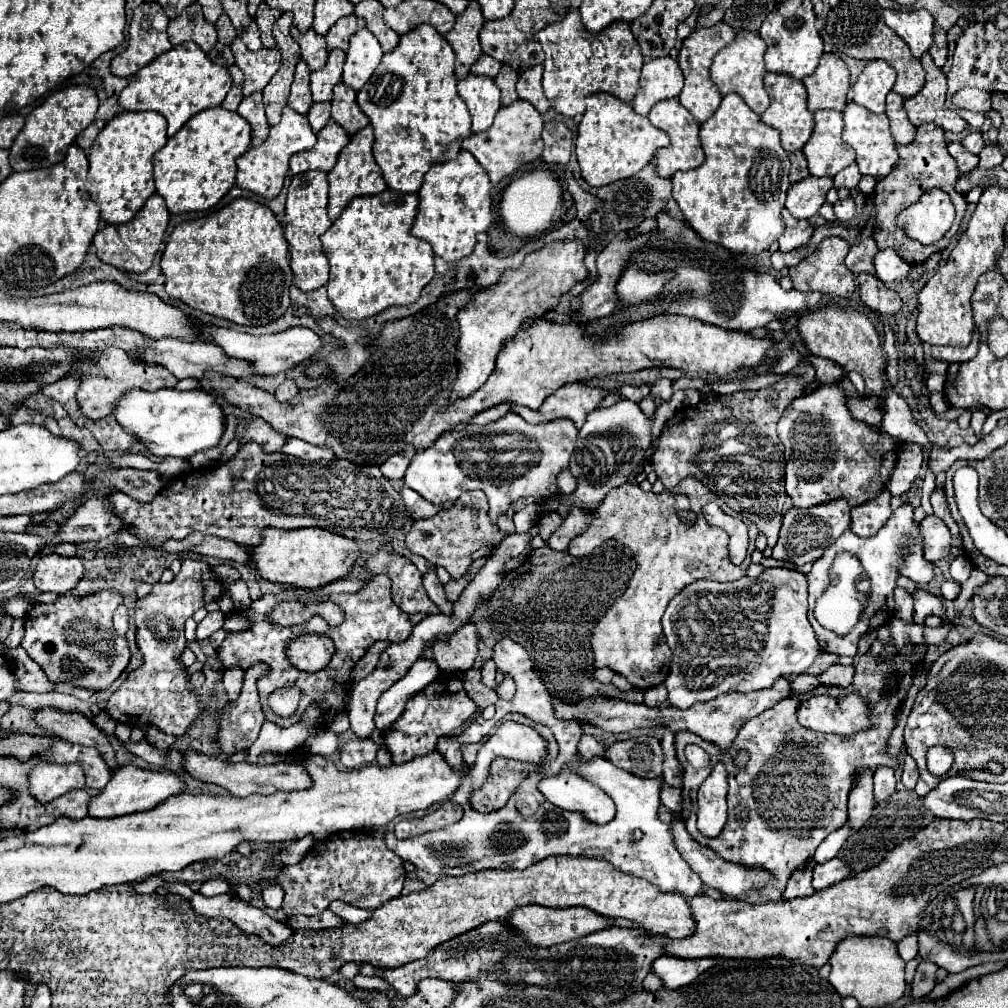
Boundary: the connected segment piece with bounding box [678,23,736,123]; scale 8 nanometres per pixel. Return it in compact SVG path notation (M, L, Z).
M716 23L714 27L708 27L708 29L694 29L690 33L688 39L684 39L682 47L680 47L680 55L678 55L678 63L680 63L680 69L684 73L684 89L680 93L680 103L694 115L694 119L698 123L704 123L708 117L712 117L722 101L722 95L718 91L718 87L712 83L710 79L710 65L712 65L712 59L714 55L726 47L728 43L732 43L736 37L736 31L726 25L726 23Z

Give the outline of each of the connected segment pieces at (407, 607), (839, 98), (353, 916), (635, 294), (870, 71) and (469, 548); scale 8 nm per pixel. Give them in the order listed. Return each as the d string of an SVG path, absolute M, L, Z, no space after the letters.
M384 545L376 555L368 557L366 569L372 573L384 573L392 579L392 597L402 611L438 613L438 607L424 591L422 575L416 565L400 555L392 555L390 545Z
M824 53L816 71L802 79L808 91L808 109L836 109L844 111L846 93L850 89L850 73L846 63L834 53Z
M332 901L332 903L330 903L330 911L332 911L334 915L338 915L338 917L340 917L344 923L348 923L348 925L362 923L362 921L366 921L366 919L370 917L370 913L372 913L372 911L360 911L358 907L352 907L352 905L340 903L340 901Z
M630 265L620 277L618 297L626 305L640 305L654 299L654 295L660 295L660 291L664 289L664 281L668 281L670 277L672 275L668 273L652 275L648 271L638 271L636 265Z
M868 61L852 91L854 101L872 113L884 113L884 101L896 81L896 71L886 61Z
M468 491L454 503L446 505L438 515L416 521L406 537L406 547L432 565L444 567L452 579L460 579L460 575L464 575L472 565L474 551L480 547L498 547L504 537L508 537L508 533L500 531L488 517L488 499L484 491Z

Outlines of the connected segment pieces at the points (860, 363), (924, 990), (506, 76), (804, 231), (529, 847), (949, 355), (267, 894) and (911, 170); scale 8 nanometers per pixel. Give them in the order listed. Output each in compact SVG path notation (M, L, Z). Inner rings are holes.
M826 305L820 311L810 311L798 317L798 333L808 347L808 351L816 357L824 357L840 365L846 373L856 371L864 377L866 389L862 397L876 397L878 409L882 409L884 399L884 375L886 375L886 353L880 347L880 337L870 319L858 311L840 309L838 305Z
M920 961L914 981L912 981L912 997L914 999L922 999L926 997L932 989L934 989L934 975L936 975L936 965L928 963L928 961Z
M502 65L500 73L496 75L496 85L498 89L502 91L502 105L510 105L518 99L518 93L516 93L516 81L518 81L518 75L512 71L512 67L508 65Z
M784 209L784 219L786 219L786 229L782 233L780 241L780 251L792 251L808 243L808 239L814 233L814 227L810 225L808 219L796 219Z
M504 637L494 647L494 663L504 675L512 675L516 681L516 695L510 701L498 699L496 701L496 715L482 723L482 725L470 725L466 731L462 731L458 737L442 737L436 745L440 749L442 757L448 761L448 765L460 771L464 767L462 759L462 743L478 743L484 739L484 735L490 735L492 727L506 715L506 713L522 713L528 719L548 725L554 731L554 737L560 745L560 753L556 759L544 761L542 764L530 765L530 773L526 779L516 787L508 803L492 813L478 813L474 811L470 803L470 793L486 782L489 771L489 755L486 747L478 751L477 761L462 775L462 780L456 793L452 795L454 801L460 801L464 807L464 817L448 827L434 829L428 833L422 833L414 839L400 841L392 831L386 835L386 845L390 851L394 851L400 859L412 863L414 867L428 871L436 877L460 877L466 873L476 873L484 869L526 869L550 855L582 855L582 857L604 857L610 859L610 863L622 871L630 873L642 879L648 879L650 883L658 885L662 891L672 893L678 891L684 897L702 895L700 877L688 867L688 863L682 859L680 851L674 845L672 831L666 823L658 819L660 809L660 779L640 779L634 775L628 775L628 771L620 771L614 767L608 759L592 759L592 761L579 764L576 760L576 745L580 739L580 725L576 721L560 721L554 717L552 711L552 697L546 689L546 685L538 679L534 673L532 661L524 647L514 643L512 639ZM566 763L574 763L577 771L590 773L590 781L598 783L610 797L614 797L616 803L616 817L606 825L596 823L584 823L580 815L570 815L570 811L560 811L560 807L548 803L540 791L536 791L536 783L549 775L558 775L562 766ZM634 829L640 829L644 835L640 841L634 841Z
M978 331L974 333L972 343L968 347L932 347L932 357L946 363L962 363L972 359L972 355L976 355L976 347L978 347Z
M272 885L272 887L266 887L262 891L262 897L264 897L264 903L270 907L270 909L280 909L282 905L282 897L284 897L284 891L280 885Z
M924 123L918 127L916 131L916 137L912 143L908 145L898 145L896 147L898 153L900 153L900 159L896 163L896 167L890 171L888 177L880 179L876 183L876 191L874 191L874 205L876 205L876 219L880 221L880 227L874 231L874 239L878 243L880 249L894 249L906 263L910 265L916 265L916 263L924 263L932 253L936 251L944 251L950 243L950 239L956 235L958 231L958 225L964 217L964 211L966 211L966 197L956 193L954 191L954 183L960 175L958 167L956 167L956 161L952 159L952 155L948 153L948 145L946 145L946 139L944 139L944 129L938 127L936 123ZM930 187L940 187L944 189L950 197L952 197L952 203L956 207L956 223L954 227L950 227L950 231L936 243L932 245L922 245L922 243L916 243L914 239L910 239L908 235L904 235L904 229L898 227L896 223L896 215L910 207L912 203L916 203L916 199Z

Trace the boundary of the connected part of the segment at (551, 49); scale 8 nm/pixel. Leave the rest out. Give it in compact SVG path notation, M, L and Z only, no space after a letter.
M572 11L562 21L540 29L536 33L536 39L542 43L542 49L546 53L542 77L544 95L558 113L564 113L566 117L572 118L580 114L584 119L588 95L600 91L610 93L626 103L634 99L644 57L640 53L640 45L636 43L630 31L630 23L616 21L600 33L590 33L582 25L580 13Z

